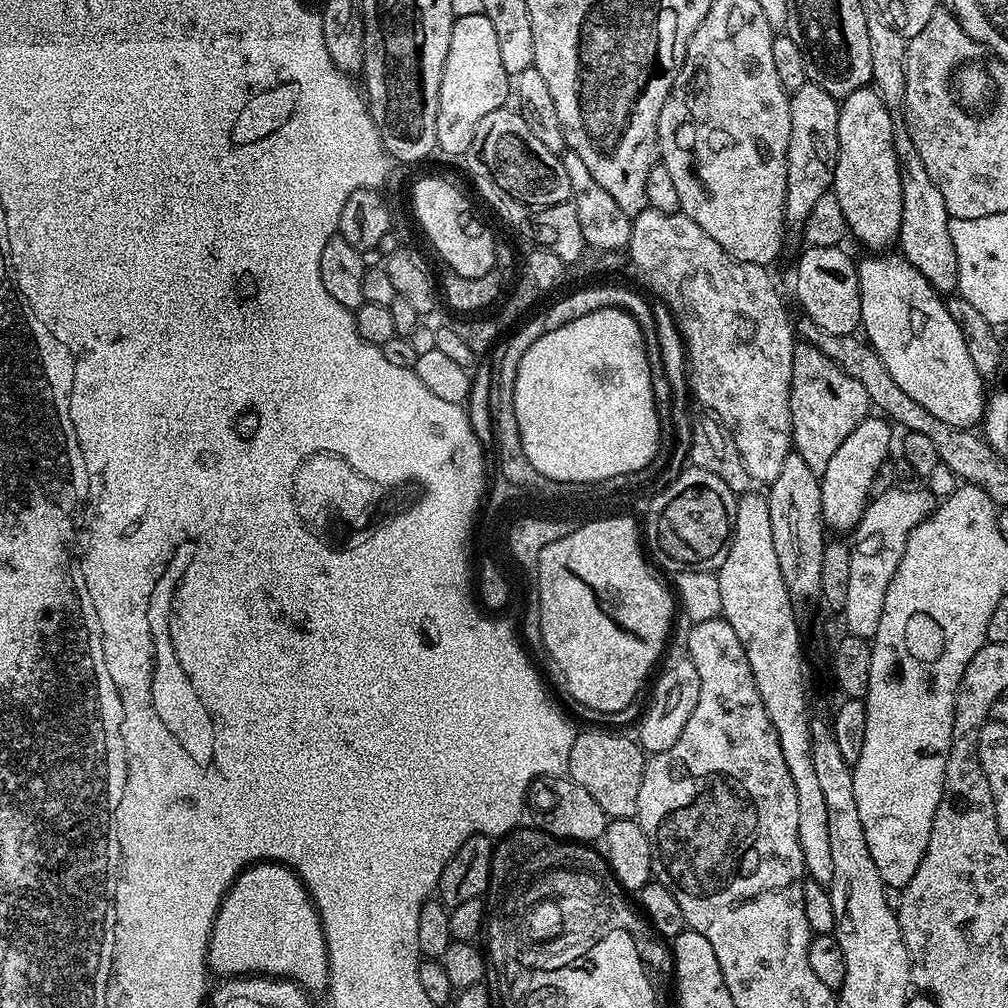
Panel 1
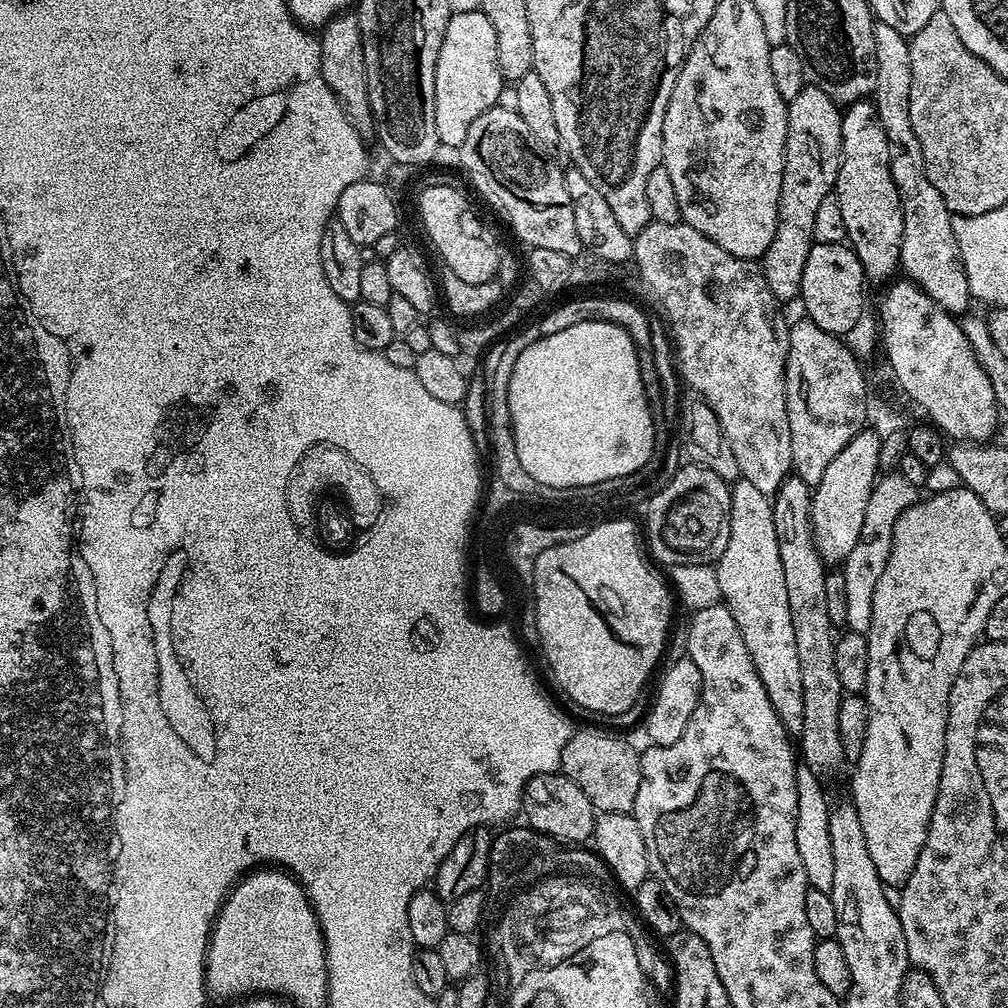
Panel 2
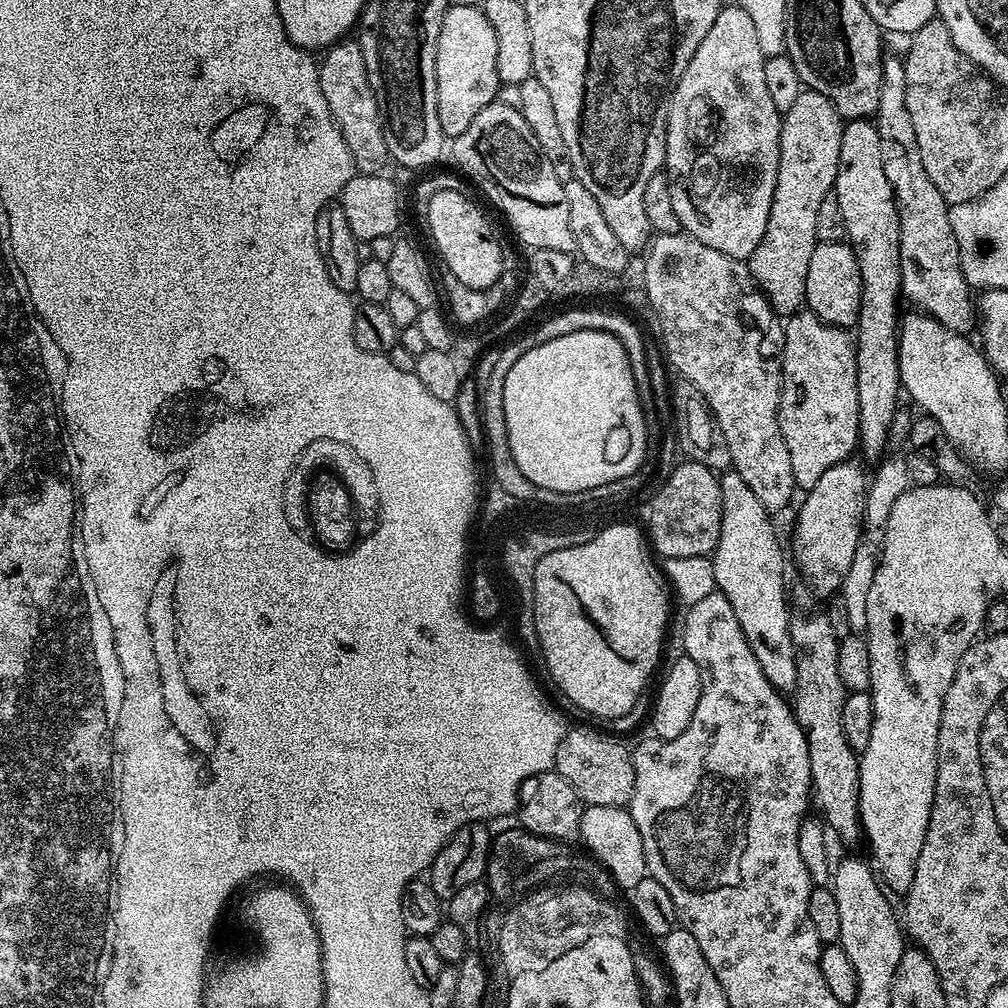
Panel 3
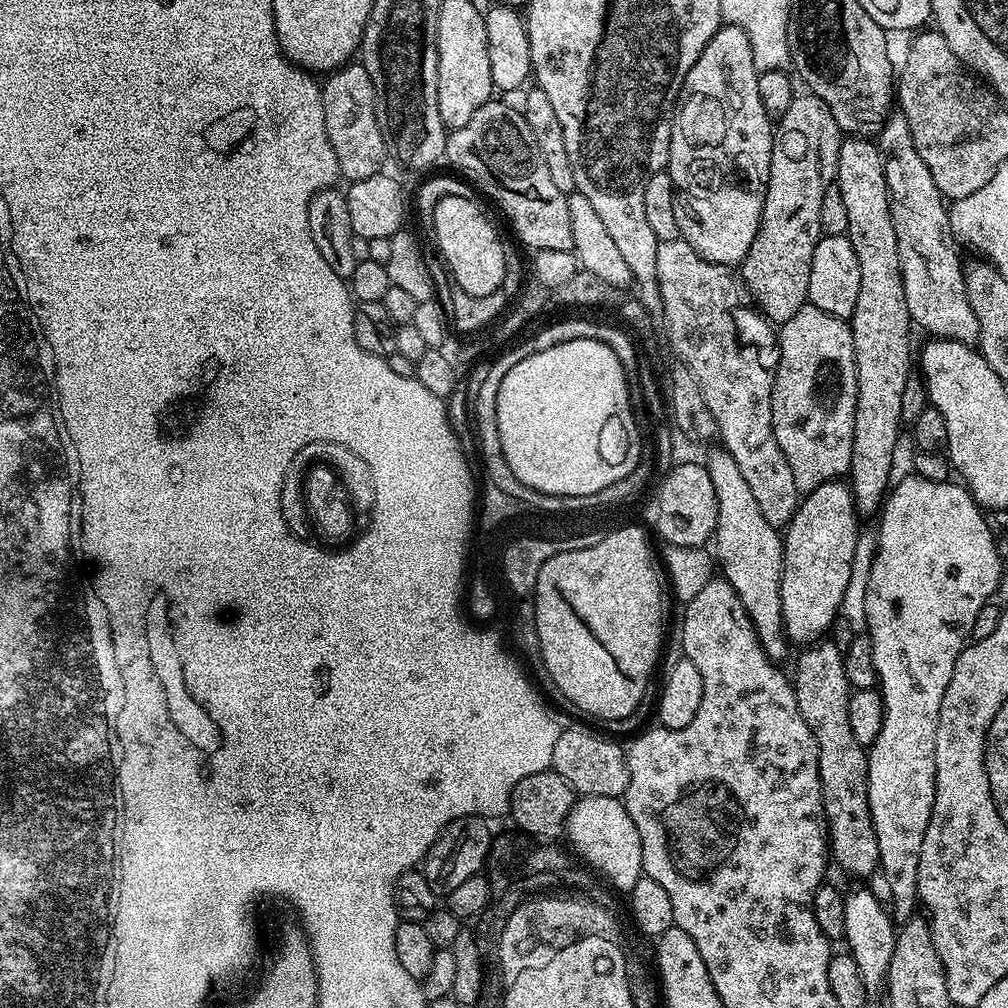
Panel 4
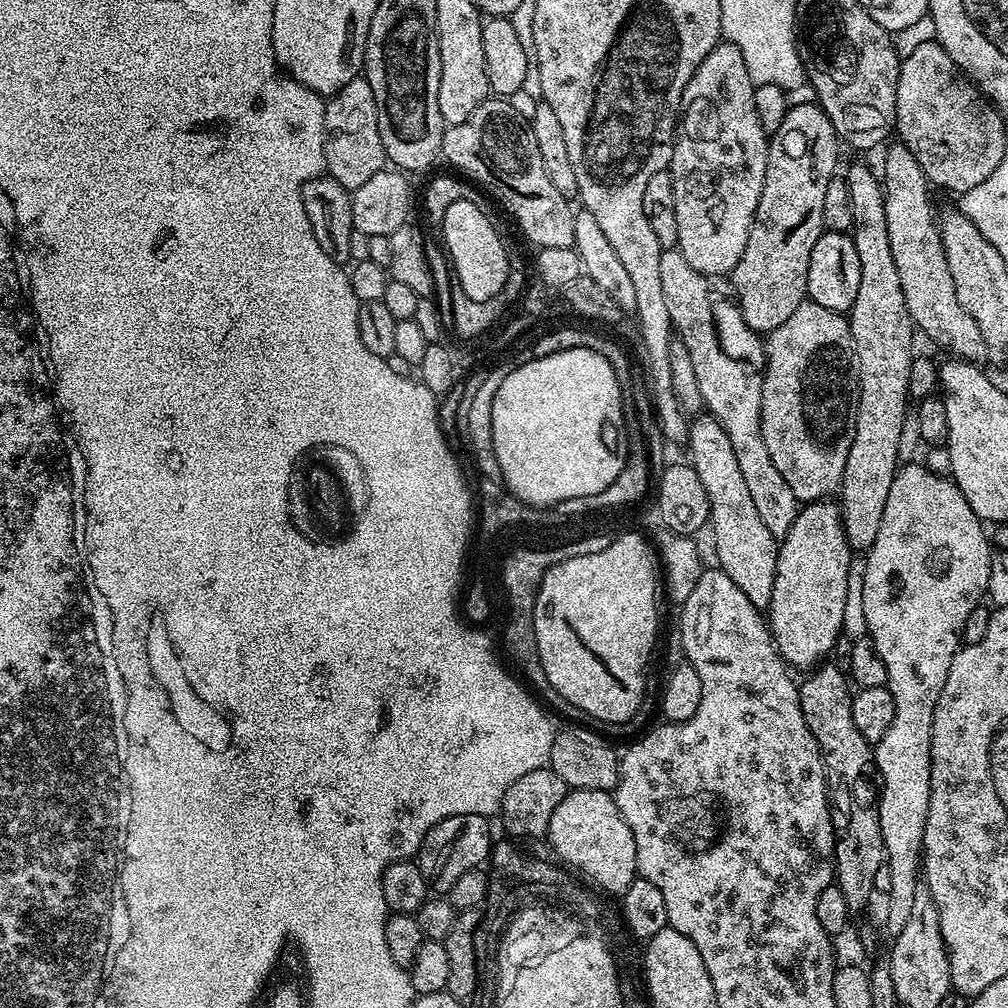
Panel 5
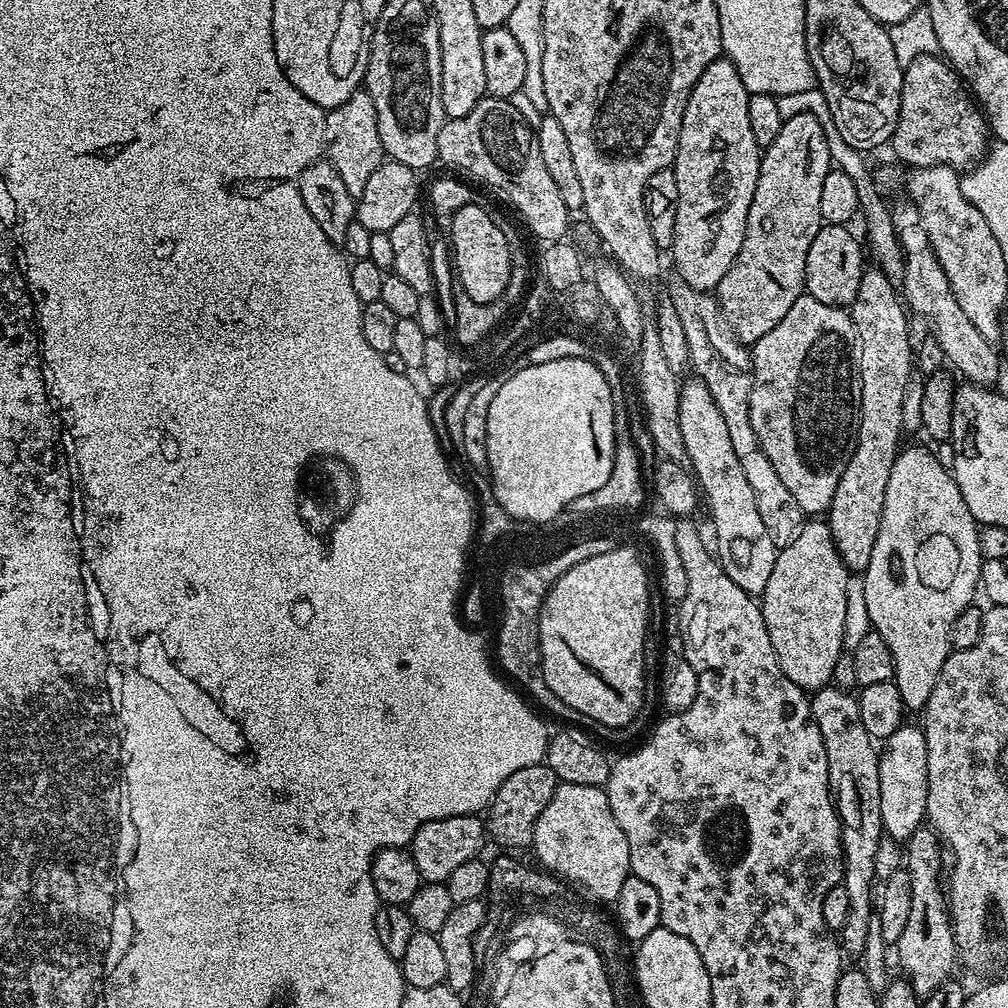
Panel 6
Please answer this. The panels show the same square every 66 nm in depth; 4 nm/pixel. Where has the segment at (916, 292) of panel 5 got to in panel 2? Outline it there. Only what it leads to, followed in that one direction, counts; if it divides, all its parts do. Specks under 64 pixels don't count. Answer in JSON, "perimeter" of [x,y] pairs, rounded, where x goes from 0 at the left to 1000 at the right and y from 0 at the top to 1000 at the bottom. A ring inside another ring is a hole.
{"perimeter":[[[866,23],[869,43],[869,89],[867,102],[869,116],[879,129],[883,145],[883,173],[891,185],[893,201],[897,203],[893,266],[896,273],[909,282],[935,308],[945,312],[961,309],[964,293],[958,280],[958,268],[946,236],[945,211],[941,210],[935,192],[927,188],[927,181],[919,173],[919,161],[903,125],[903,50],[901,40],[887,26]]]}

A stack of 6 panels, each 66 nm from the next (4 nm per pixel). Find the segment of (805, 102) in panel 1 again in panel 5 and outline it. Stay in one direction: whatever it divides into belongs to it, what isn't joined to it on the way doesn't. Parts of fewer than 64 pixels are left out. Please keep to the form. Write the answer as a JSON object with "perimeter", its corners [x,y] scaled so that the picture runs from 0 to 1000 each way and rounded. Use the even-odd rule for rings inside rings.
{"perimeter":[[[813,102],[790,103],[782,108],[776,125],[765,132],[762,140],[760,157],[760,181],[756,181],[756,196],[752,196],[752,208],[744,224],[744,236],[732,264],[724,272],[725,289],[733,305],[740,323],[750,329],[761,331],[767,329],[794,302],[799,301],[802,292],[802,269],[804,268],[804,248],[812,240],[813,231],[818,229],[815,216],[815,200],[819,196],[819,185],[823,185],[826,175],[830,174],[829,154],[835,148],[834,140],[829,134],[823,117],[813,105]]]}

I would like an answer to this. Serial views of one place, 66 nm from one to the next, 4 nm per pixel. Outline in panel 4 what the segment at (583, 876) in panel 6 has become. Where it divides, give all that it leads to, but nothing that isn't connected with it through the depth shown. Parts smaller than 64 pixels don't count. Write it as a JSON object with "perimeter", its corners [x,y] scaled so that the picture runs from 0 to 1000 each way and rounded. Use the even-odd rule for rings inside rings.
{"perimeter":[[[575,790],[563,809],[562,833],[567,836],[566,844],[572,850],[575,848],[580,858],[588,857],[612,886],[626,885],[629,875],[639,868],[637,831],[633,831],[633,819],[629,819],[629,812],[625,812],[618,793],[609,790]]]}

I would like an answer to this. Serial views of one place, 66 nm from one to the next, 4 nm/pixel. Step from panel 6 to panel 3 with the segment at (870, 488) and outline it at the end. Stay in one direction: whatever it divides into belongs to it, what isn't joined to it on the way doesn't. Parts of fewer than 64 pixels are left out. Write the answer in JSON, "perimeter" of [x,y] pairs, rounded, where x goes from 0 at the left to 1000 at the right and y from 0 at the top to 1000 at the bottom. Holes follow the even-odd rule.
{"perimeter":[[[864,118],[842,119],[838,122],[827,189],[839,220],[839,241],[849,252],[855,280],[853,313],[847,322],[849,382],[853,404],[851,444],[854,449],[857,447],[859,455],[869,458],[878,451],[881,443],[883,419],[891,404],[889,392],[895,389],[891,359],[895,264],[889,193],[885,191],[883,177],[879,177],[875,141]]]}

